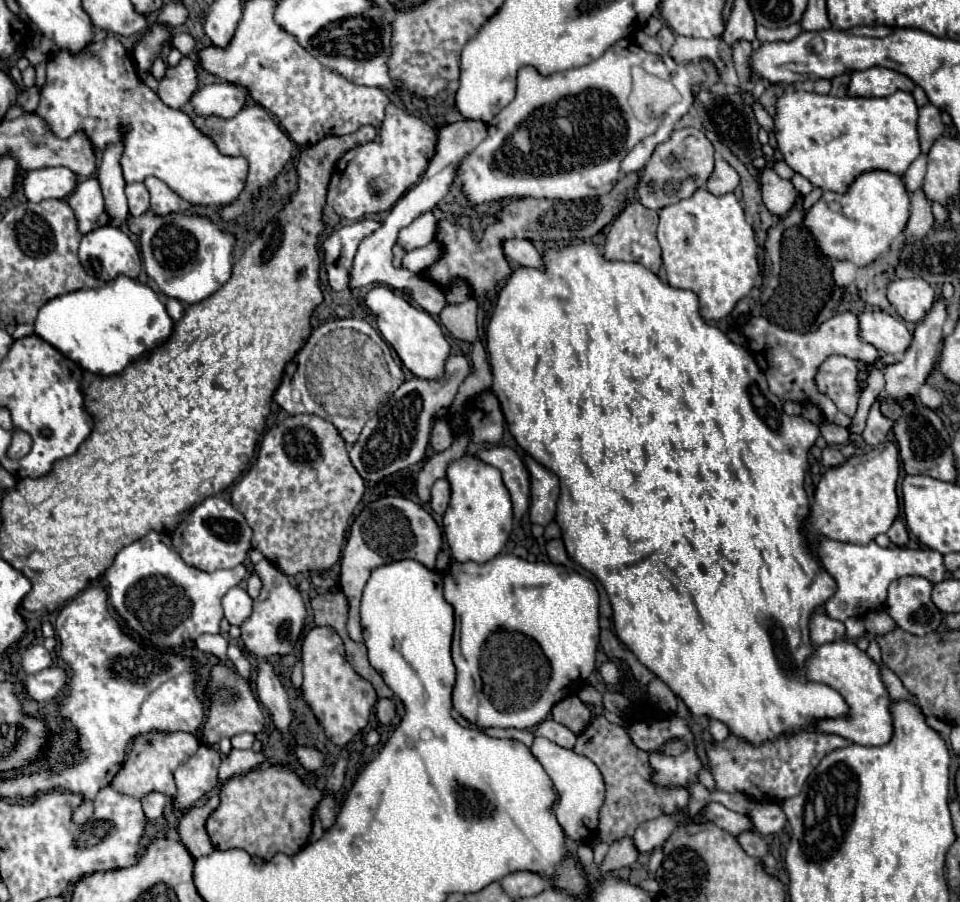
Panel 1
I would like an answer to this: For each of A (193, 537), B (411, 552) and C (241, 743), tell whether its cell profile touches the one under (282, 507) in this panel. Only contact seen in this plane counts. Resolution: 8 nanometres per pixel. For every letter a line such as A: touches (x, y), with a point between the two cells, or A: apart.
A: touches (245, 521)
B: touches (345, 538)
C: apart

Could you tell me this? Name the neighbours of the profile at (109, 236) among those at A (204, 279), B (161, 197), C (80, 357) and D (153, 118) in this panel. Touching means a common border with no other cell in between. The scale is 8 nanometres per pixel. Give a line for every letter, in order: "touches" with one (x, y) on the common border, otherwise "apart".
A: touches (140, 257)
B: apart
C: touches (123, 275)
D: apart

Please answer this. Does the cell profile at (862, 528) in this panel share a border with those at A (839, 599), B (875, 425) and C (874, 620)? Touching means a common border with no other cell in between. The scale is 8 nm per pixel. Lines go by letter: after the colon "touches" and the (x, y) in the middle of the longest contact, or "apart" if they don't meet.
A: touches (846, 541)
B: touches (879, 444)
C: apart

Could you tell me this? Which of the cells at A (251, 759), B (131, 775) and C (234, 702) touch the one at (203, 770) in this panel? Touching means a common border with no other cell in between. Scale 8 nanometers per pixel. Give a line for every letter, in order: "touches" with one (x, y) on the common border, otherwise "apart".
A: touches (217, 772)
B: touches (179, 766)
C: touches (208, 745)

